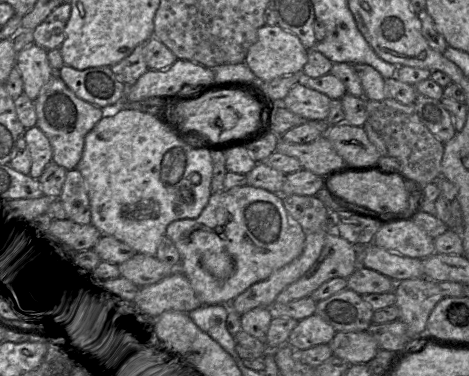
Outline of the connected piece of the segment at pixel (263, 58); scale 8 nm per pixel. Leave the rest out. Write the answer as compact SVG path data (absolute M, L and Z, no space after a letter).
M280 26L259 28L255 43L249 48L245 63L258 82L268 82L293 74L301 74L308 60L299 38Z

